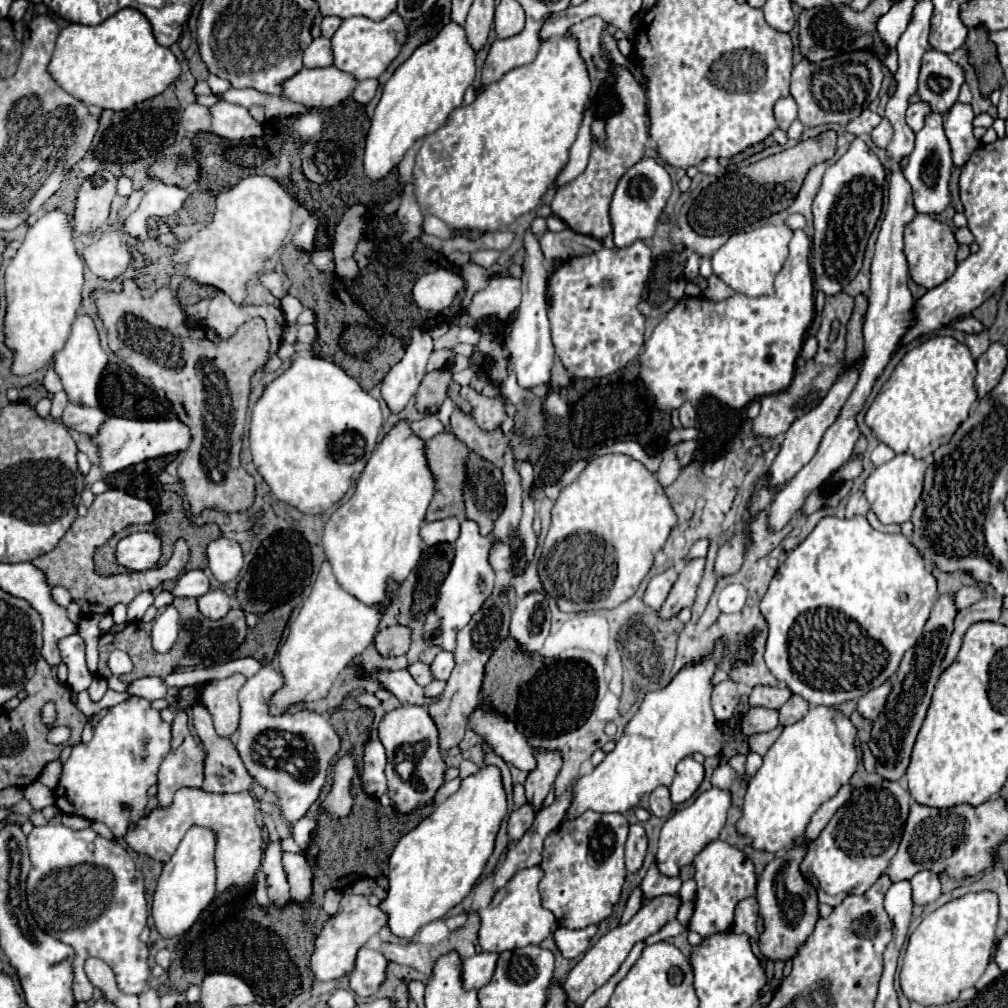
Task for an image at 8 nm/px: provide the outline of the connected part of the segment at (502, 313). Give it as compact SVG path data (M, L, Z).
M492 276L488 286L478 290L468 306L468 314L480 322L482 318L496 318L508 324L514 310L520 306L520 278L512 276Z

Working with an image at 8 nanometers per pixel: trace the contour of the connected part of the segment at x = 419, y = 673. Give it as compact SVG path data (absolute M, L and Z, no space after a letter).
M414 662L414 664L410 664L406 670L410 672L410 676L412 676L412 678L416 680L416 684L420 684L420 686L426 686L426 684L430 684L430 682L434 680L432 674L428 674L428 664Z

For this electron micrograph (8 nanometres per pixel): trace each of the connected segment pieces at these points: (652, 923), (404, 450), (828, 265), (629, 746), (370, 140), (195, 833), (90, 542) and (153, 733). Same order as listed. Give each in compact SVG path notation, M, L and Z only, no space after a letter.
M658 896L658 898L652 898L650 902L644 902L638 910L638 914L624 926L618 926L614 930L610 930L608 934L604 934L588 952L586 956L572 968L572 972L568 974L566 980L562 980L562 988L568 996L568 1002L572 1006L582 1006L586 1002L586 998L598 990L600 986L604 986L614 974L616 970L620 968L620 964L624 962L624 958L628 956L628 952L632 950L632 946L640 940L644 940L646 936L650 934L656 934L666 922L674 920L676 914L678 914L678 908L682 906L682 900L680 896Z
M398 422L384 438L384 442L372 452L352 498L346 504L342 504L324 526L322 546L340 588L356 596L362 604L384 606L384 608L390 606L392 602L392 598L388 596L390 582L402 584L420 560L422 554L420 526L424 522L432 494L434 494L434 482L432 482L432 472L424 462L424 440L416 438L410 432L408 422Z
M854 138L848 152L832 164L814 198L814 238L812 238L812 274L814 284L826 296L842 292L860 272L864 248L882 210L882 184L886 170L878 156L862 138Z
M716 640L714 650L710 654L702 656L702 662L684 666L668 686L664 686L662 690L644 694L644 700L642 700L638 712L626 724L622 736L616 742L616 748L606 754L604 762L600 766L596 766L592 774L578 778L576 786L572 788L572 794L574 794L572 806L570 806L568 814L564 816L564 820L572 820L574 816L578 816L590 808L596 812L620 812L622 814L622 812L630 810L632 806L636 806L644 794L650 794L658 786L670 786L672 778L674 778L674 768L684 756L690 756L694 752L700 752L704 756L716 756L720 752L724 732L722 732L722 724L714 718L714 712L710 708L710 694L714 688L712 676L718 670L718 664L722 662L724 652L726 652L724 642Z
M450 22L432 42L420 46L420 50L416 50L412 58L408 58L408 62L392 74L392 78L384 84L382 98L366 134L362 164L368 178L376 182L388 176L420 138L434 134L446 124L452 110L462 104L466 88L474 82L474 60L476 52L468 46L464 28Z
M192 826L182 838L174 856L164 864L154 892L152 916L156 930L164 938L182 936L200 916L200 912L212 902L216 894L216 866L214 866L216 832L212 828Z
M108 490L94 498L86 516L78 516L72 522L72 526L68 528L68 532L64 534L64 538L58 542L58 546L54 550L34 558L32 564L44 572L46 582L50 586L64 586L72 594L72 600L80 606L82 616L108 614L116 604L120 604L120 598L134 600L140 592L154 590L164 580L178 578L188 562L188 544L184 540L178 540L174 544L172 558L162 568L154 568L154 570L146 570L146 572L132 572L132 574L118 574L118 576L98 576L94 572L92 556L94 556L96 548L104 546L108 542L108 538L112 538L114 534L128 528L128 524L150 524L152 520L154 520L154 508L146 500L134 498L122 490L118 490L118 492Z
M132 696L120 702L98 720L90 742L72 748L54 788L56 806L64 814L106 824L116 838L124 838L132 824L146 814L146 790L158 780L158 766L170 752L170 724L160 718L146 698Z

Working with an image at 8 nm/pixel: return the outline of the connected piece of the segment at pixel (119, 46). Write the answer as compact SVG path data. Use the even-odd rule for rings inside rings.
M124 8L98 26L68 24L62 28L56 40L56 50L48 64L48 72L62 90L82 100L84 104L92 104L104 110L128 110L134 104L162 94L180 76L180 64L170 48L164 48L154 40L152 26L144 14L140 14L136 8Z

